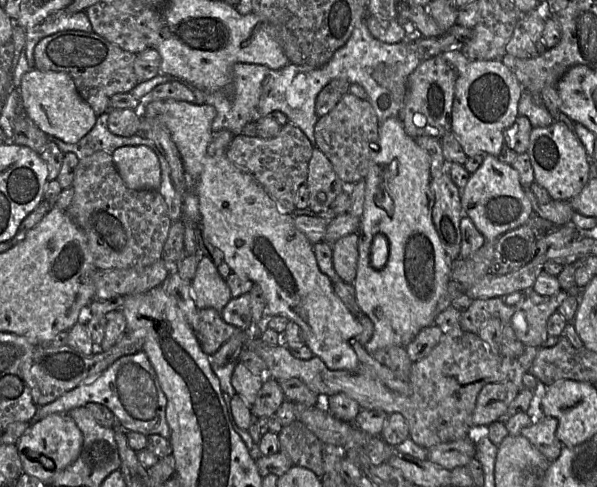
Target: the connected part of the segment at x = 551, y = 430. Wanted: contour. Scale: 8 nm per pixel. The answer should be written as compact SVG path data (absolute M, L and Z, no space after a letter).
M540 410L539 414L536 413L535 421L527 427L524 427L520 434L527 438L531 444L546 457L549 462L552 462L559 457L563 447L561 441L556 437L557 426L558 421L556 418L543 416Z

